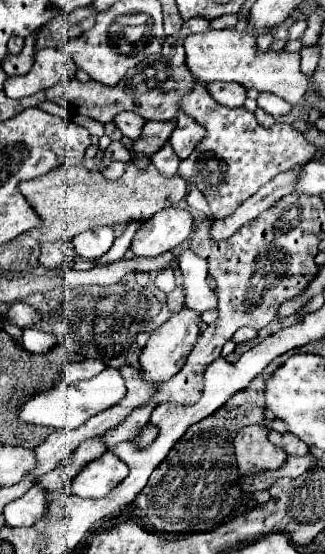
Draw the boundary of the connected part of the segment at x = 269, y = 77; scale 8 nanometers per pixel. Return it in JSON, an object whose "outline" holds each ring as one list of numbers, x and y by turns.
{"outline":[[211,29,199,35,189,35,183,43,187,69,199,83,213,81,237,81,247,85,247,89,257,89,259,93,269,91,285,101,297,105,309,89,309,77,303,75,299,63,301,55,291,51,259,51,257,35,251,29]]}

